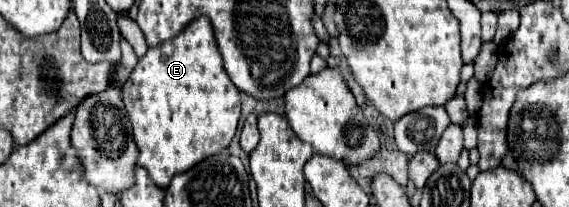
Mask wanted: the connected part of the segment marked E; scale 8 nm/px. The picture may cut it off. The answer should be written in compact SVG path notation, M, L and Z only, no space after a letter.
M199 17L189 23L177 37L151 47L147 55L139 59L131 77L123 85L123 101L133 125L133 139L139 147L137 165L145 167L151 179L163 189L171 183L173 175L189 171L195 163L229 147L231 139L237 133L241 97L239 89L231 83L229 75L223 69L223 59L215 43L211 21L207 17Z

